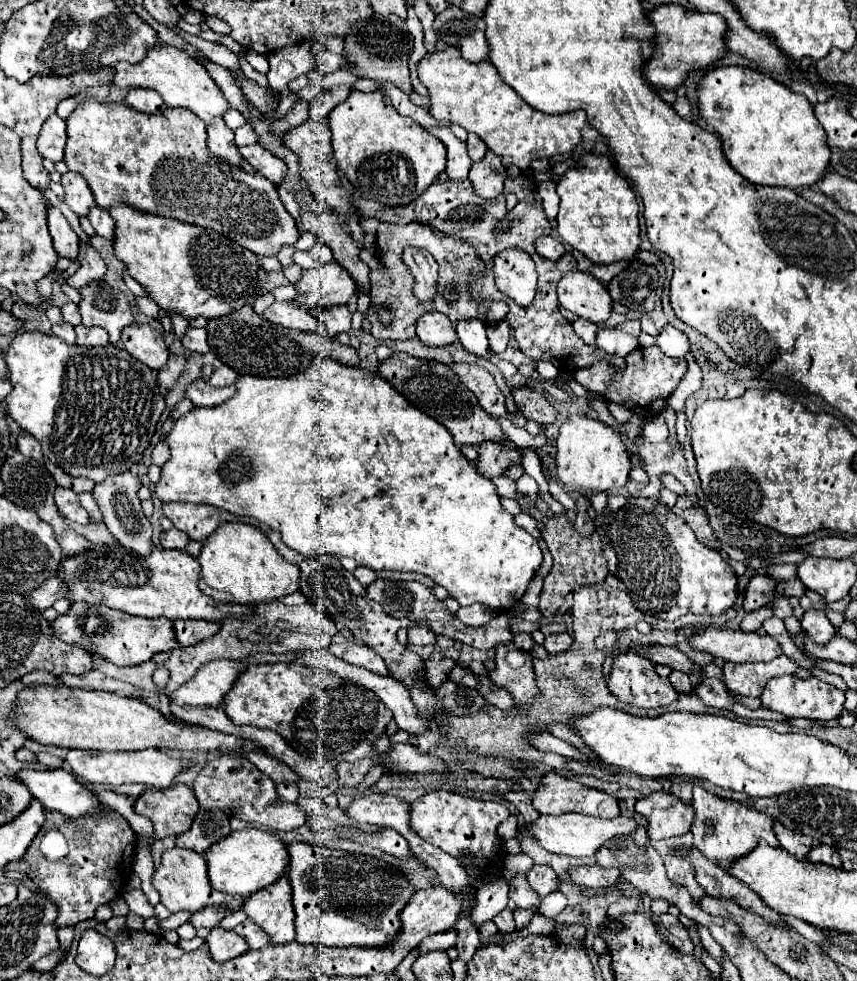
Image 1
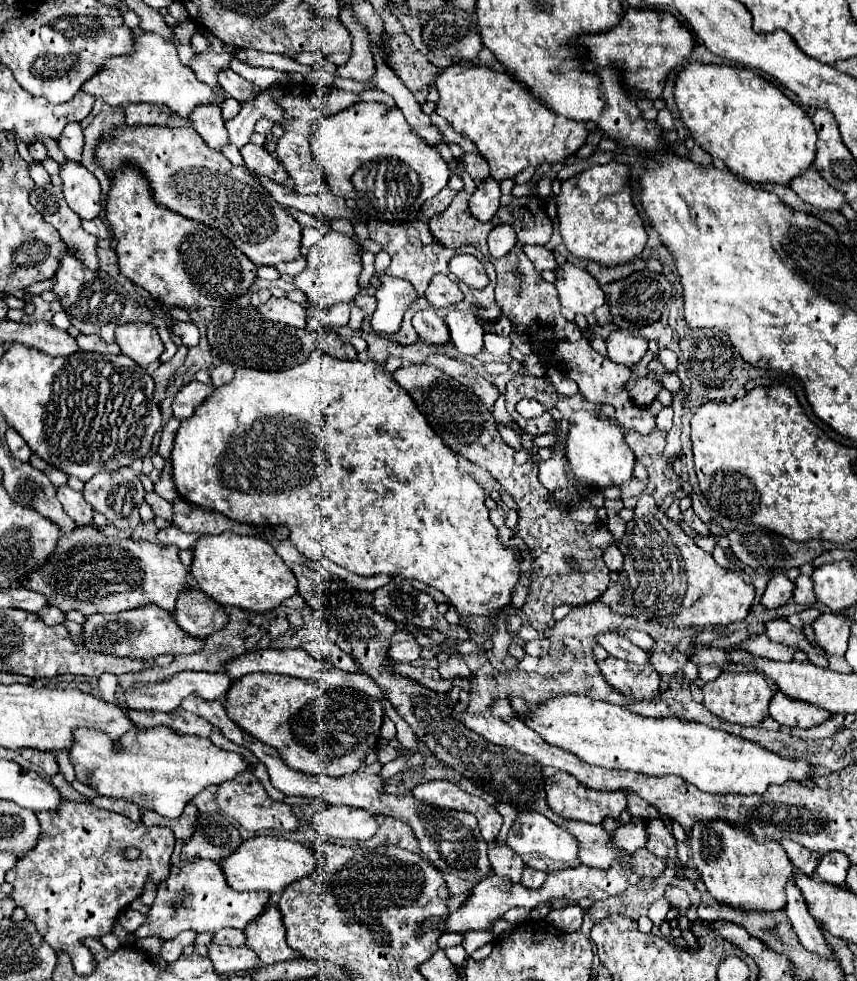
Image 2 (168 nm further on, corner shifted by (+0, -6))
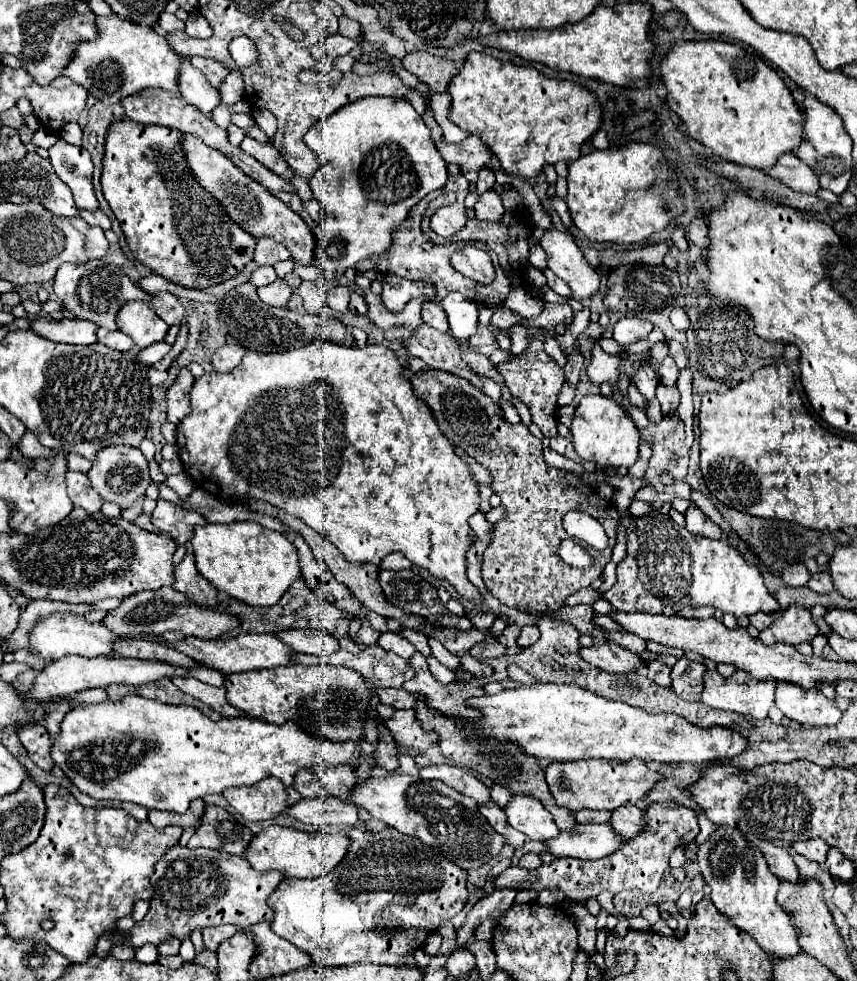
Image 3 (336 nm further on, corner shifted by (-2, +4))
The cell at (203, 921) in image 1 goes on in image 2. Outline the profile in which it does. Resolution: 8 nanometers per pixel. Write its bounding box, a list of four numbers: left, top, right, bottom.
[158,933,196,963]

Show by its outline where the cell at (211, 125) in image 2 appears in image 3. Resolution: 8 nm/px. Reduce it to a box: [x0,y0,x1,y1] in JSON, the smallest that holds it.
[178,57,220,115]

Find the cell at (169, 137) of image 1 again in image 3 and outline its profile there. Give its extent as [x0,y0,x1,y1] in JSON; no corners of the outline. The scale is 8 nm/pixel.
[182,135,314,265]

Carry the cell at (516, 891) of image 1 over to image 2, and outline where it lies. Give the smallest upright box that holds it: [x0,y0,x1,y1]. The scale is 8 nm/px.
[488,845,524,883]

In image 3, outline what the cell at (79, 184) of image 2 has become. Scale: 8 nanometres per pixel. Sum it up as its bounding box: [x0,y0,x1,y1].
[48,139,98,211]

